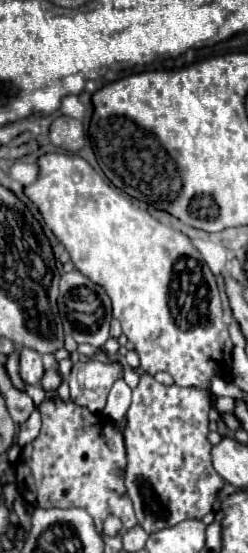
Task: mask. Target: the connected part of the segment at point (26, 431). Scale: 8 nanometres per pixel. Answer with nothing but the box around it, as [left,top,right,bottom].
[17,409,41,447]

